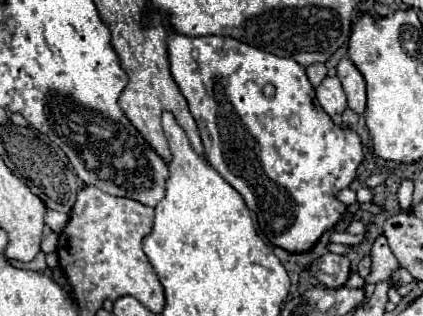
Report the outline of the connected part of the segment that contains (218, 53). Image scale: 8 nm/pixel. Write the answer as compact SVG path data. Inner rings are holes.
M171 26L167 50L171 76L199 126L207 162L243 196L247 208L257 216L263 236L273 246L279 246L289 254L311 250L327 230L333 230L347 210L347 206L337 200L337 194L351 186L357 178L357 168L365 158L359 134L333 124L327 112L319 108L305 68L293 58L279 58L231 36L191 38L173 32ZM267 86L273 86L271 94L265 92Z

